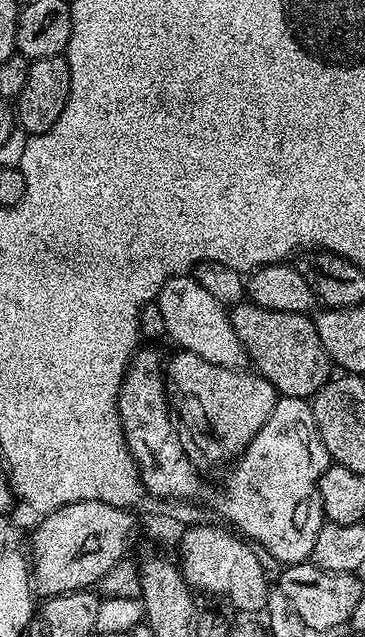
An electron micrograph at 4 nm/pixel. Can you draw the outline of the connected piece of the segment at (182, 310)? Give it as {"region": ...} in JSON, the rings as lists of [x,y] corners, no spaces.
{"region":[[[195,276],[171,277],[156,296],[154,303],[158,311],[162,311],[167,336],[173,337],[183,352],[193,353],[206,359],[206,363],[214,363],[227,369],[240,369],[245,364],[246,354],[238,335],[234,335],[229,310],[222,303],[218,303],[214,295],[207,293],[206,287],[197,283]]]}

